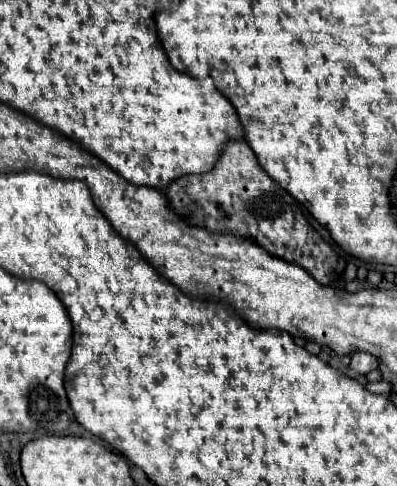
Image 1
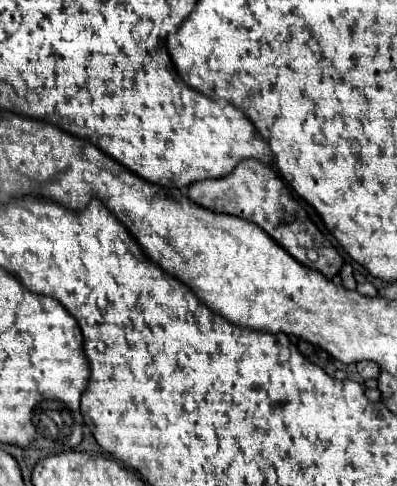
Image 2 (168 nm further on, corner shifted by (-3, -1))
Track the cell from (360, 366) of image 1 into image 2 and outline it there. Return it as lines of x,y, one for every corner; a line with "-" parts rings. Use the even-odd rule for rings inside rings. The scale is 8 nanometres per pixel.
359,361
357,371
363,379
377,379
377,375
379,375
379,367
373,361

